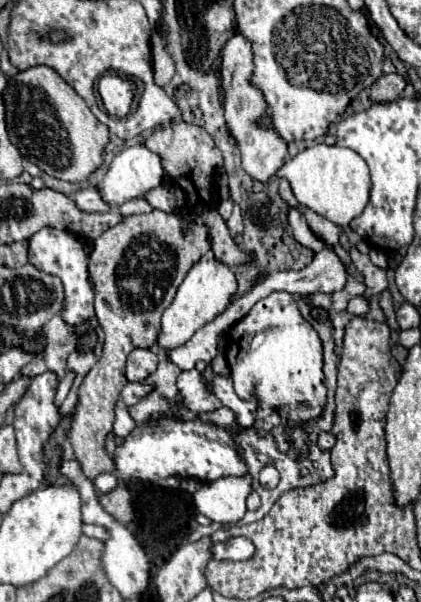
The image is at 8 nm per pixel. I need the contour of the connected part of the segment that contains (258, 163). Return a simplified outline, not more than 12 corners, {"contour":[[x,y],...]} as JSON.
{"contour":[[242,35],[222,51],[226,123],[244,171],[268,183],[288,145],[258,125],[266,111],[250,85],[252,51]]}

